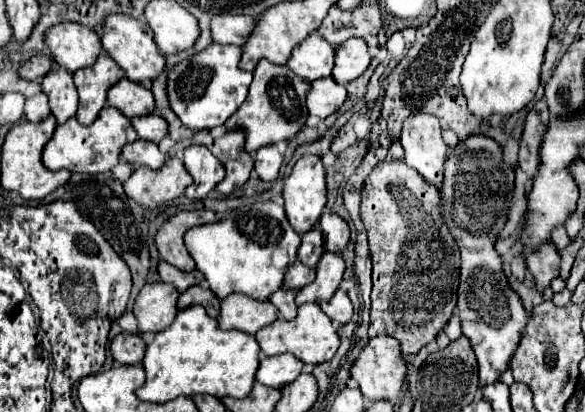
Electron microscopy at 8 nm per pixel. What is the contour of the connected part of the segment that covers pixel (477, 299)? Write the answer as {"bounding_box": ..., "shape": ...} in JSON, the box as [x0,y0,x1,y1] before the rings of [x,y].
{"bounding_box":[441,135,527,383],"shape":[[[471,135],[463,141],[459,141],[453,151],[447,155],[445,165],[445,179],[441,189],[441,215],[449,229],[449,233],[455,237],[459,251],[461,251],[461,275],[459,275],[459,319],[461,319],[461,331],[471,341],[473,351],[479,361],[479,383],[495,383],[499,381],[499,375],[507,369],[511,355],[515,347],[519,345],[521,331],[527,325],[527,311],[521,303],[521,297],[511,289],[505,273],[499,253],[495,251],[495,241],[501,229],[507,221],[509,201],[513,199],[515,189],[515,169],[503,161],[503,149],[501,145],[485,135]]]}

